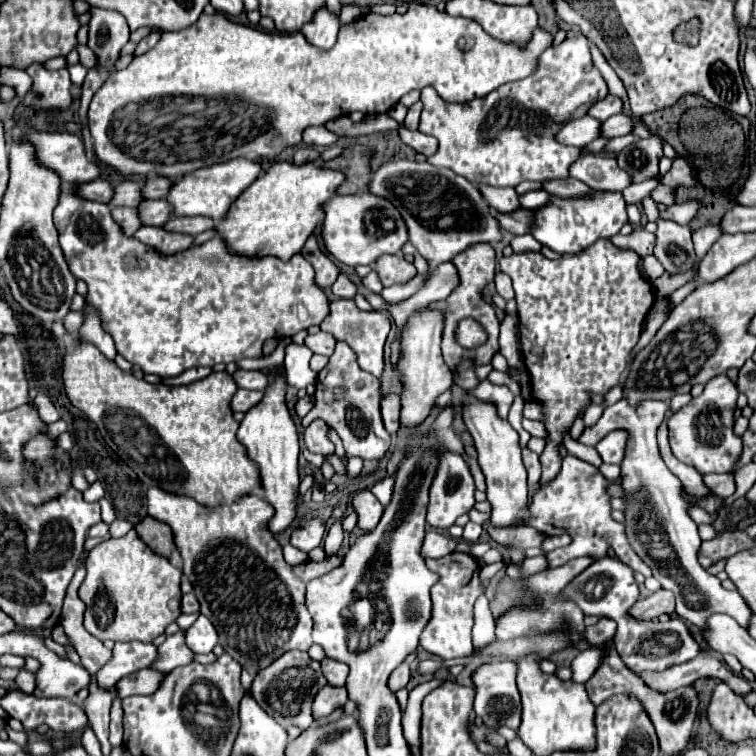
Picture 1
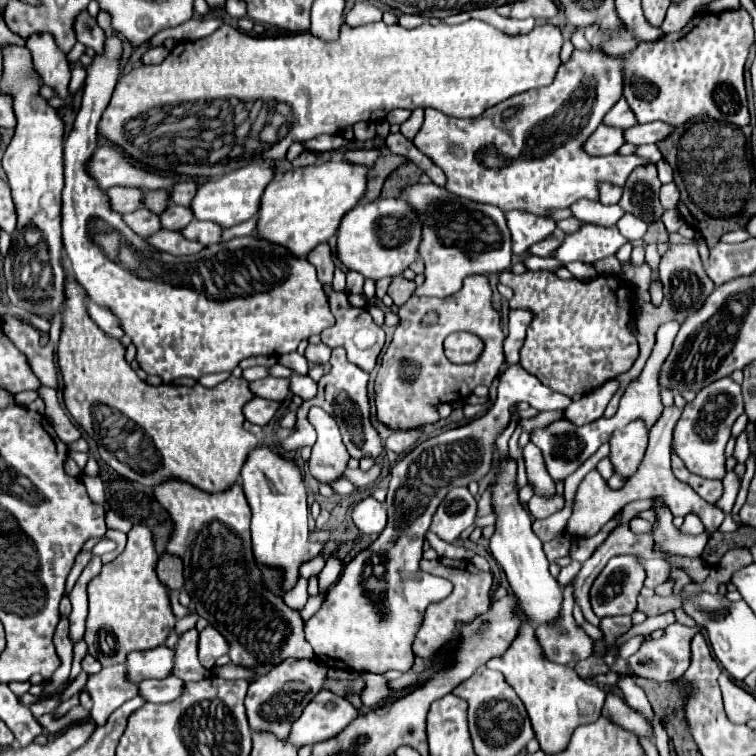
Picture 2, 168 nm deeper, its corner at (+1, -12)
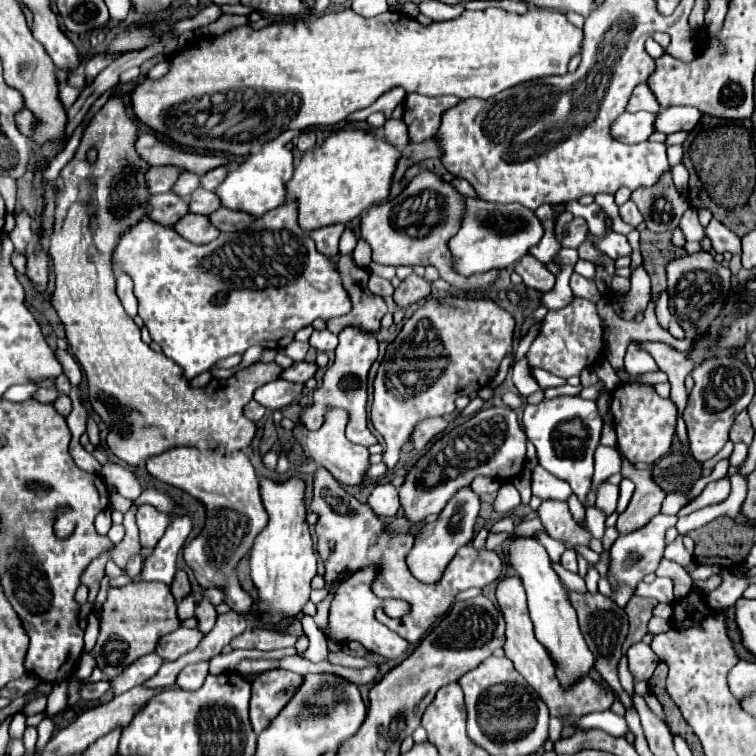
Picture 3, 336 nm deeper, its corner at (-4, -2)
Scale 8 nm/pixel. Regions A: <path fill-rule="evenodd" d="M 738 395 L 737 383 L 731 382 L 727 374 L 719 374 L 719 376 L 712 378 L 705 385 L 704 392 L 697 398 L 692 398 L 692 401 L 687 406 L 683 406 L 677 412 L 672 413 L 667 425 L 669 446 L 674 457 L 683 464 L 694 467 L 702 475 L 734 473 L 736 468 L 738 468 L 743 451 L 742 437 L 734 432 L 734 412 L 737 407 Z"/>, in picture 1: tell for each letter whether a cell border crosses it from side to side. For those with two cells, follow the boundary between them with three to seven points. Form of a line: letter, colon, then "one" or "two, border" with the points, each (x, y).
A: one

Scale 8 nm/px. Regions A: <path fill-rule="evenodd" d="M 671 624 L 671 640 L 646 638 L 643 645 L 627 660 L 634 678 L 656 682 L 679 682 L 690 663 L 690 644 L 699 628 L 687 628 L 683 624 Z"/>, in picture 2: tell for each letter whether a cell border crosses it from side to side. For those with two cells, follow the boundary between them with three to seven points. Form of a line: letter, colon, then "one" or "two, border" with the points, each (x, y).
A: one

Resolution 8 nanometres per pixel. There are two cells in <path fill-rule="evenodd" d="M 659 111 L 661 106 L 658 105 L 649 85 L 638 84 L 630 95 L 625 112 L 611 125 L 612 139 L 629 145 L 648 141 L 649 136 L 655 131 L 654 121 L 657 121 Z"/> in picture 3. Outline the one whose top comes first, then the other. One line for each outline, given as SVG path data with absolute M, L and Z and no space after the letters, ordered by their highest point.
M641 83L633 90L630 95L628 105L625 107L625 112L636 113L638 111L651 112L652 114L659 114L661 106L658 105L656 97L652 94L647 83Z
M623 112L611 125L610 135L612 139L629 145L648 141L649 136L655 131L654 121L657 121L657 114L651 112Z

